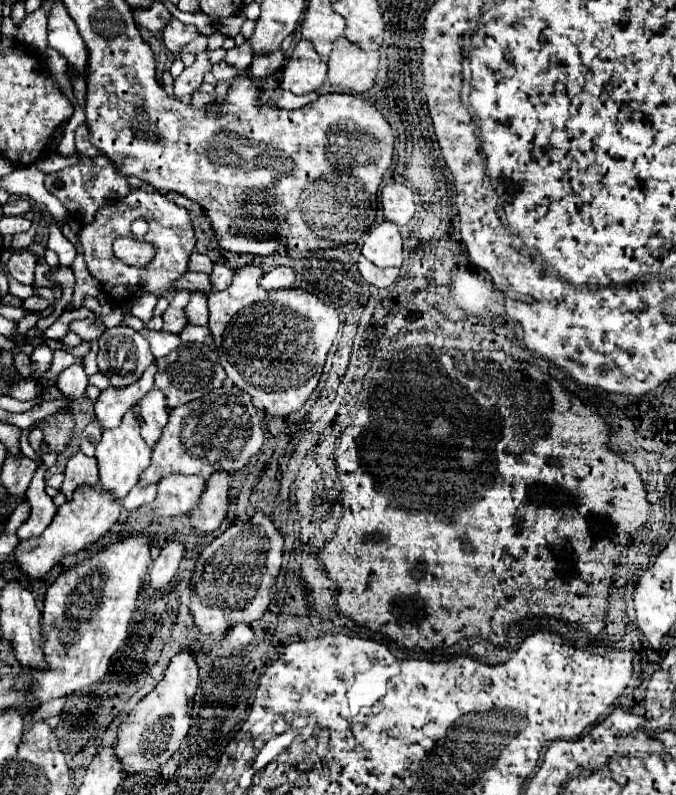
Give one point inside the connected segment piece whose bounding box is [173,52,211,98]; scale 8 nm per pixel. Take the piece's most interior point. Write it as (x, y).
(191, 78)

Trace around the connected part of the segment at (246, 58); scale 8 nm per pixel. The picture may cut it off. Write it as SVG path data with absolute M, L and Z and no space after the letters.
M247 42L243 44L243 46L235 46L233 50L227 50L227 54L225 54L225 64L229 64L229 66L233 66L233 68L237 68L239 72L245 72L247 68L249 68L249 64L251 64L251 48L247 46Z

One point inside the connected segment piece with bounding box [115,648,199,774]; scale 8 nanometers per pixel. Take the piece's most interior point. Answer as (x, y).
(159, 722)

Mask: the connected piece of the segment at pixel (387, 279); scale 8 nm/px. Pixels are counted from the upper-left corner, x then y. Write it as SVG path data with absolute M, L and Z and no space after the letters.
M363 256L359 258L357 266L359 266L359 272L363 274L363 278L365 278L369 284L379 286L379 288L385 288L385 286L393 284L393 282L397 280L397 276L399 276L399 270L397 270L397 268L379 268L379 266L375 266L373 262L369 262L369 260L363 258Z

